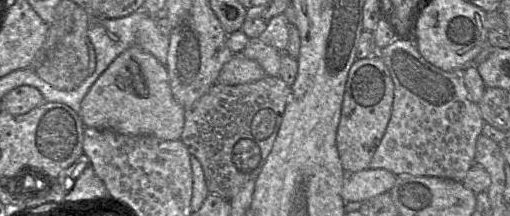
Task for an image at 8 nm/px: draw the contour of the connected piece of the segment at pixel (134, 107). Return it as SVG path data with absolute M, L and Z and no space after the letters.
M132 46L119 54L93 83L81 102L79 116L85 127L179 140L185 108L172 95L166 66L139 46Z

